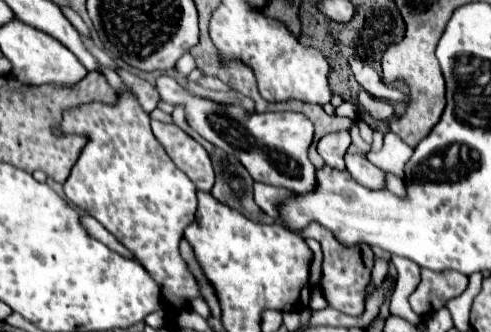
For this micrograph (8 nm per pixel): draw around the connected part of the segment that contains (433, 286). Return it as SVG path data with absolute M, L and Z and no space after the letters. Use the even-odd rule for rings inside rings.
M427 268L421 270L421 282L409 296L409 304L413 312L419 316L427 316L427 310L439 310L439 294L461 294L467 288L467 276L455 270L447 272L431 272Z

